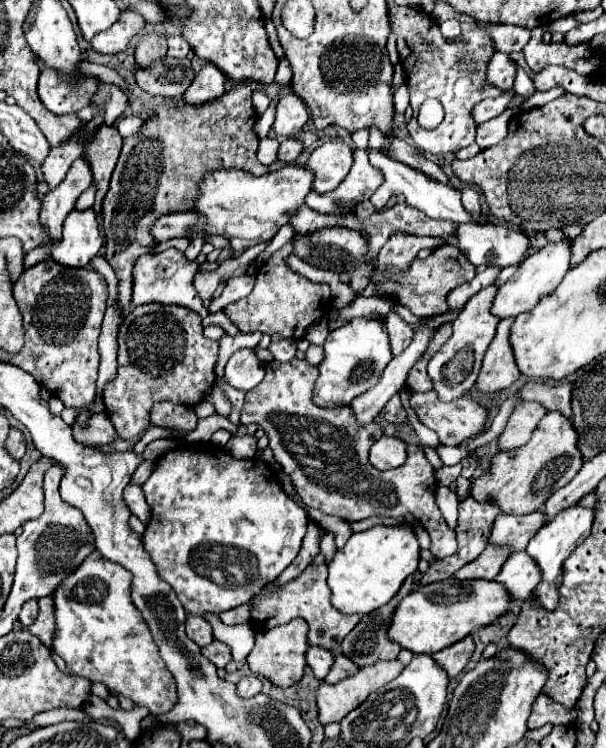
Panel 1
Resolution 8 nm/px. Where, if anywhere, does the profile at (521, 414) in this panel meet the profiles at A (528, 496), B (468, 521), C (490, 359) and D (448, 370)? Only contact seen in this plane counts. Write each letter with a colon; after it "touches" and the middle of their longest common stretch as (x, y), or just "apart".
A: touches (528, 440)
B: apart
C: apart
D: apart

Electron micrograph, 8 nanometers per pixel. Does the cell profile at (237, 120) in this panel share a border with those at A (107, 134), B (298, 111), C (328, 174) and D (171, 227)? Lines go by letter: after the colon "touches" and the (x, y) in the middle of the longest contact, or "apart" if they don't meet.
A: touches (105, 193)
B: apart
C: apart
D: touches (160, 218)

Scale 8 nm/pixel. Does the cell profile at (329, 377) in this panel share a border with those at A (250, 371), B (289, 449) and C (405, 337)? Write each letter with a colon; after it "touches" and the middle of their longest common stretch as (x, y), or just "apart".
A: apart
B: touches (316, 403)
C: touches (389, 336)

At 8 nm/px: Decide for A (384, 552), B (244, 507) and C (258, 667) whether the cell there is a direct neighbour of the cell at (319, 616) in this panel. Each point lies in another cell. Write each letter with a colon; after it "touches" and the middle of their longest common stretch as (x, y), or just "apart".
A: touches (331, 595)
B: touches (260, 592)
C: touches (287, 623)

